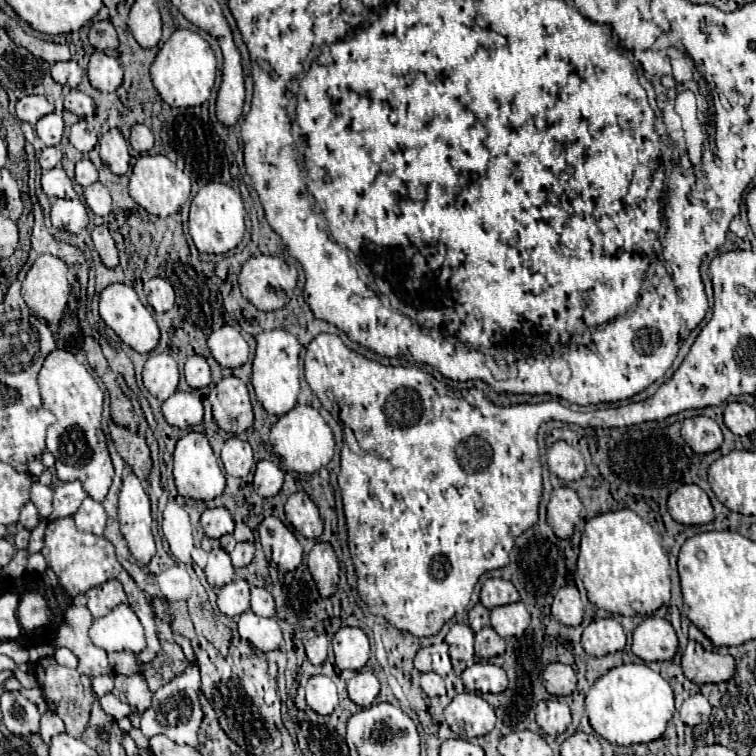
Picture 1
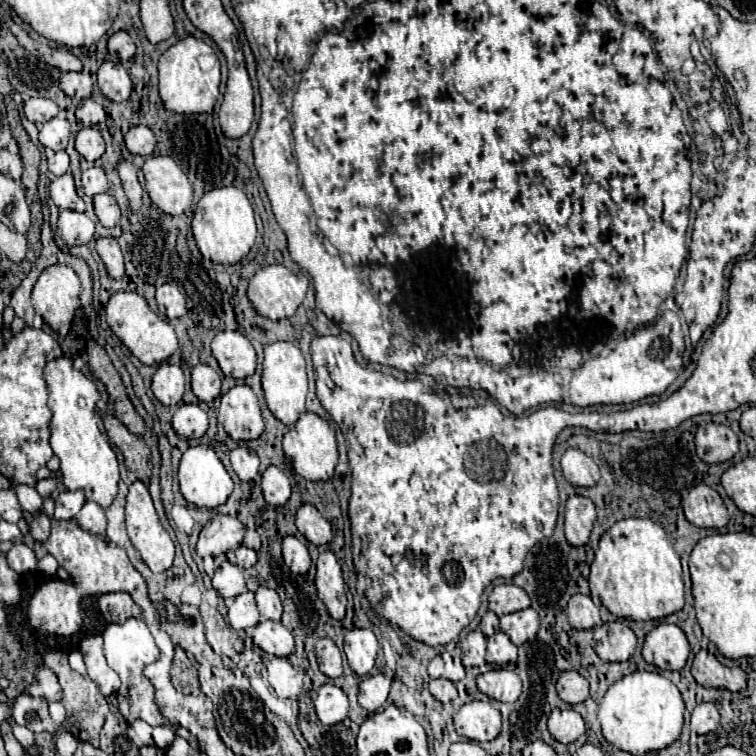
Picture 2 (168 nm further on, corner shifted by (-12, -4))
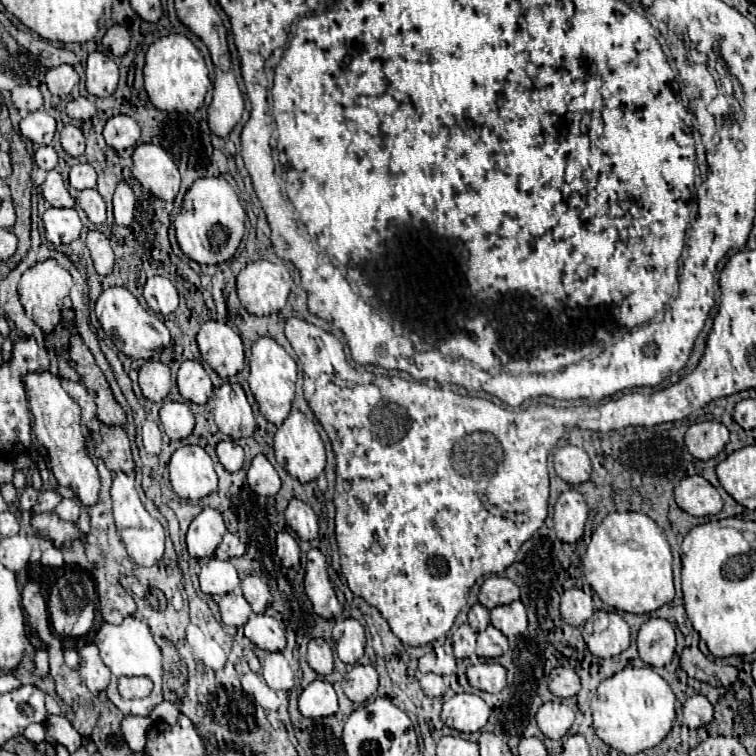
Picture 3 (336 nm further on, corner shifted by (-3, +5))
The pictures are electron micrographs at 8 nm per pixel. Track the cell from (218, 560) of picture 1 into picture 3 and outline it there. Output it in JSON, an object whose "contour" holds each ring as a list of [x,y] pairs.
{"contour":[[[211,557],[199,573],[201,591],[207,595],[225,595],[239,589],[239,577],[229,561],[219,561]]]}

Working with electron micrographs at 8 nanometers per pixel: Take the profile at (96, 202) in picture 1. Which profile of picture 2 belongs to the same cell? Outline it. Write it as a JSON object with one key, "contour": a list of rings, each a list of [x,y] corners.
{"contour":[[[96,194],[94,196],[94,212],[104,228],[114,228],[120,222],[120,208],[110,194]]]}

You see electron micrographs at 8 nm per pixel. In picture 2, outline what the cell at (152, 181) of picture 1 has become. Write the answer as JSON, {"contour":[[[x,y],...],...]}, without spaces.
{"contour":[[[150,156],[142,166],[152,202],[166,214],[180,216],[192,204],[192,184],[170,156]]]}

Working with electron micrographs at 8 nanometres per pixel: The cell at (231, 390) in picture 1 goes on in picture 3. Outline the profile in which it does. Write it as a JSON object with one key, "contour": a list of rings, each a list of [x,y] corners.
{"contour":[[[223,383],[211,401],[213,417],[221,433],[231,439],[251,437],[255,431],[255,417],[245,391],[239,383]]]}

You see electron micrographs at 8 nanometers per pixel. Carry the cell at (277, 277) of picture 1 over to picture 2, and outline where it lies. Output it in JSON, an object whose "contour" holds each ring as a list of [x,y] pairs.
{"contour":[[[276,264],[276,266],[266,266],[252,276],[248,286],[248,298],[260,316],[266,316],[270,320],[282,320],[282,318],[290,318],[296,312],[296,308],[302,304],[306,296],[306,288],[308,288],[308,280],[298,278],[286,266]]]}

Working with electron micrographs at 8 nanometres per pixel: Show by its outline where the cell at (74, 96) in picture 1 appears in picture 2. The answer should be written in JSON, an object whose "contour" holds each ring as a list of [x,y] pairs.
{"contour":[[[86,98],[76,108],[76,117],[84,126],[96,125],[106,121],[106,113],[100,104],[97,104],[92,98]]]}

